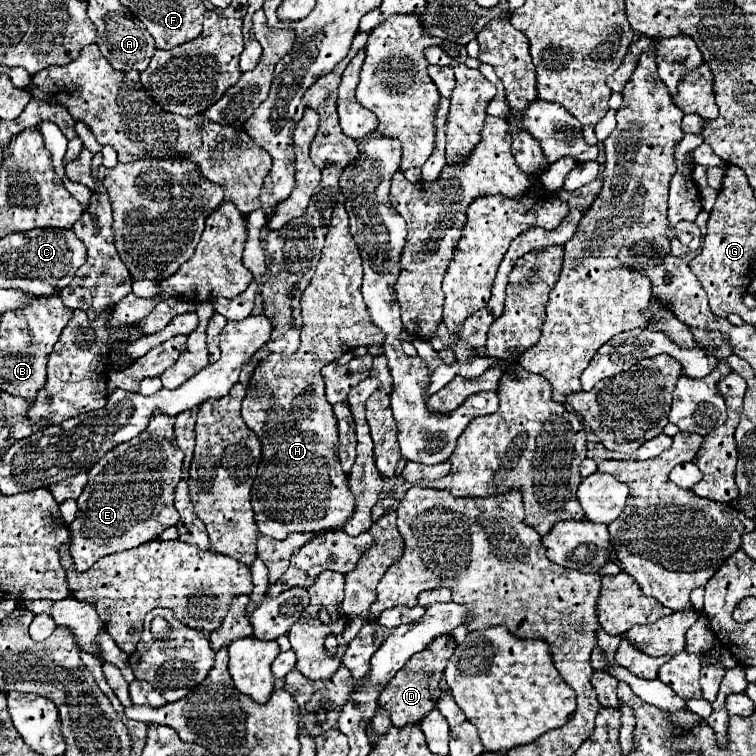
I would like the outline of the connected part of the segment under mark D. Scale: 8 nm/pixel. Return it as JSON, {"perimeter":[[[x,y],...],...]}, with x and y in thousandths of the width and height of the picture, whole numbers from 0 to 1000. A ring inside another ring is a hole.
{"perimeter":[[[593,839],[579,841],[577,847],[571,847],[571,852],[566,852],[566,857],[561,857],[558,862],[545,868],[540,873],[540,878],[534,878],[534,884],[529,884],[513,905],[505,907],[500,931],[516,944],[516,952],[521,960],[532,963],[537,958],[553,958],[561,947],[566,947],[566,942],[571,942],[577,937],[579,926],[587,918],[587,913],[582,910],[582,899],[587,894],[587,884],[595,873],[601,857],[603,857],[603,852],[601,852],[601,847],[595,847]]]}

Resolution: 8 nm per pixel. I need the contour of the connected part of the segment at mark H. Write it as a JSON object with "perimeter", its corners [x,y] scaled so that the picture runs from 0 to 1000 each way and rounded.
{"perimeter":[[[447,270],[442,272],[442,283],[439,283],[439,294],[437,294],[437,302],[434,302],[434,310],[431,310],[431,323],[426,328],[426,339],[423,339],[423,347],[418,352],[418,362],[413,365],[410,376],[405,378],[405,384],[399,386],[399,394],[397,394],[397,405],[399,405],[399,442],[397,442],[397,460],[386,468],[386,471],[370,471],[370,468],[354,468],[352,474],[347,474],[341,481],[339,481],[339,489],[331,500],[331,508],[325,513],[325,526],[320,532],[320,553],[325,558],[325,563],[331,569],[339,571],[339,577],[344,579],[347,585],[347,611],[341,616],[341,627],[336,632],[336,643],[333,643],[333,672],[336,672],[336,683],[339,683],[339,693],[344,698],[347,706],[357,709],[357,712],[365,712],[365,714],[373,714],[378,712],[381,706],[386,704],[426,704],[426,701],[434,701],[434,698],[450,698],[450,693],[460,690],[466,685],[466,677],[468,677],[468,656],[460,646],[460,630],[452,624],[450,619],[450,606],[444,603],[444,587],[447,587],[447,566],[444,566],[444,550],[439,545],[439,534],[431,529],[431,519],[429,519],[429,503],[423,497],[423,489],[429,481],[434,479],[442,479],[447,476],[452,468],[474,460],[474,458],[503,458],[508,452],[508,442],[503,434],[497,434],[489,423],[489,415],[487,415],[487,407],[479,397],[479,389],[476,389],[476,378],[479,378],[479,341],[476,341],[476,333],[474,333],[474,325],[471,320],[466,317],[466,310],[463,310],[463,296],[460,296],[460,280],[455,275],[455,270]]]}

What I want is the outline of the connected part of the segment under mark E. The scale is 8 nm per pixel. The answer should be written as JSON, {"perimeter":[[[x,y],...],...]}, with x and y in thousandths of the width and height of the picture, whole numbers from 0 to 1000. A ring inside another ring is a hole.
{"perimeter":[[[204,548],[188,574],[140,598],[116,624],[116,640],[103,659],[101,685],[90,693],[95,709],[93,735],[101,757],[116,754],[140,733],[198,717],[238,688],[230,672],[230,648],[238,638],[243,601],[230,582],[228,563],[228,550]]]}

